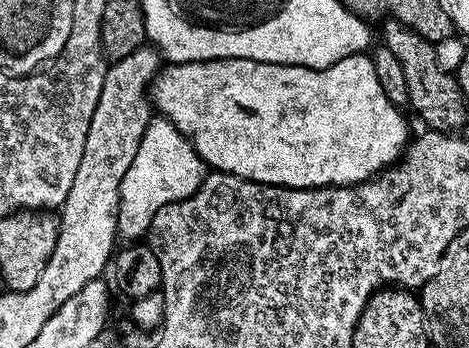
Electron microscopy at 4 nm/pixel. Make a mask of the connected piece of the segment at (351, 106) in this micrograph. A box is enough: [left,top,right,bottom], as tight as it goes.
[151,53,410,190]

